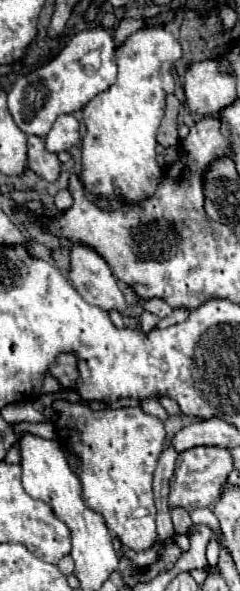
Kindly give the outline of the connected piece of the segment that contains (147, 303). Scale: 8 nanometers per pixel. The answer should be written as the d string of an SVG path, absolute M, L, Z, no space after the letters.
M138 297L138 301L140 301L140 305L142 305L146 311L158 315L160 319L162 319L162 317L168 317L168 315L172 313L172 307L170 307L166 301L162 301L162 299L142 299L142 297Z

